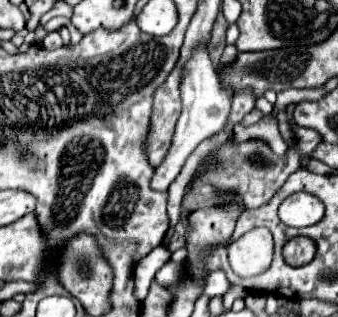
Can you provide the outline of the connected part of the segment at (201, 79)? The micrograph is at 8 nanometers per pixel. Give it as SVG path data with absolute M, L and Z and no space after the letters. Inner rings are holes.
M198 48L194 52L194 56L188 60L186 72L182 74L180 90L182 90L182 114L180 114L180 120L176 124L172 148L170 148L166 160L156 168L156 174L154 174L152 184L150 184L158 192L168 190L168 186L174 182L174 178L178 176L180 168L184 166L184 162L192 154L192 150L208 136L220 132L228 124L228 116L230 116L230 106L232 106L230 96L228 96L226 88L222 86L218 72L216 72L216 66L210 62L206 50Z

